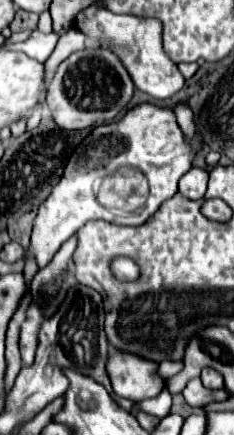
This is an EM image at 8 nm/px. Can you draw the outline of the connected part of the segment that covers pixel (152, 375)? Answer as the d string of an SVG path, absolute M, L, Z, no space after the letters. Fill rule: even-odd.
M114 350L108 354L108 376L112 390L120 398L146 400L162 392L166 382L158 374L158 364L146 358L140 358L130 352Z

